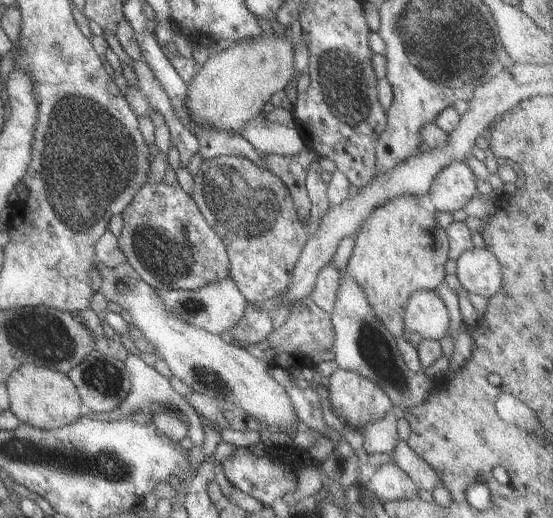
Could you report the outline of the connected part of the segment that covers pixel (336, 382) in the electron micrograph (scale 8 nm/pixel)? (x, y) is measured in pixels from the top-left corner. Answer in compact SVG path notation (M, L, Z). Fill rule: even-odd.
M337 368L328 376L328 394L330 402L330 410L340 418L340 421L346 423L350 427L359 429L364 424L380 420L384 412L392 410L392 404L388 396L382 391L382 388L368 380L362 374L356 374L352 370L343 370Z

